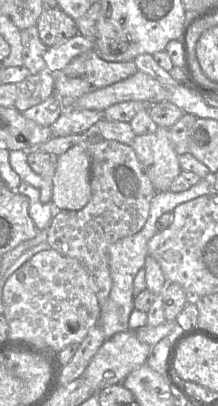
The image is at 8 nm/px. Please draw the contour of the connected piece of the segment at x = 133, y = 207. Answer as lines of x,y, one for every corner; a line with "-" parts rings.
89,138
88,151
91,159
90,199
80,210
59,211
51,221
46,241
52,249
78,260
87,269
90,288
102,308
108,301
112,287
109,247
144,227
150,202
157,191
131,146
115,140

